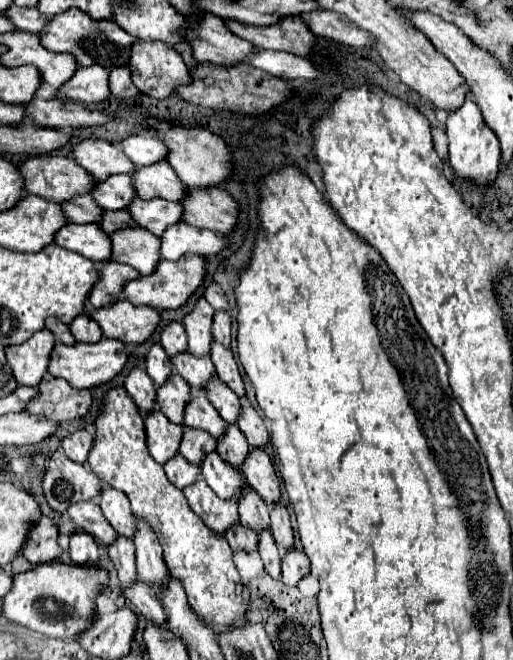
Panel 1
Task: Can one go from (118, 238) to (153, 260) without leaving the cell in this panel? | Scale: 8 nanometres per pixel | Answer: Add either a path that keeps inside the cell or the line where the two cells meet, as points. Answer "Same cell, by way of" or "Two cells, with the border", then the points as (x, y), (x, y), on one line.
Same cell, by way of (149, 261)

